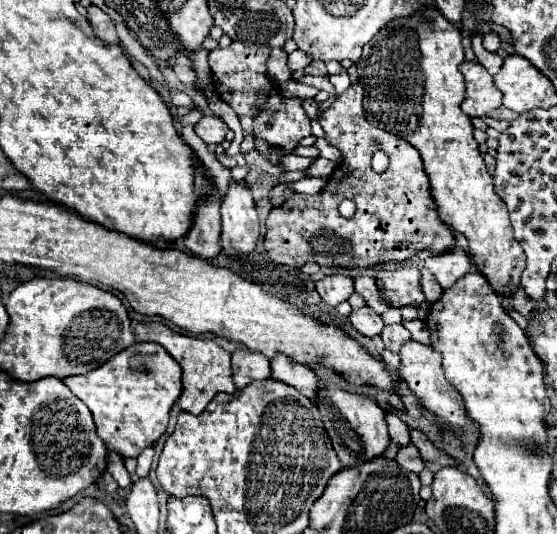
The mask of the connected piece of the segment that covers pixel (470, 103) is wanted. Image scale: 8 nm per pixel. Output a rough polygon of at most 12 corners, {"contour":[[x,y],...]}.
{"contour":[[464,61],[462,111],[484,117],[502,105],[502,93],[478,61]]}

